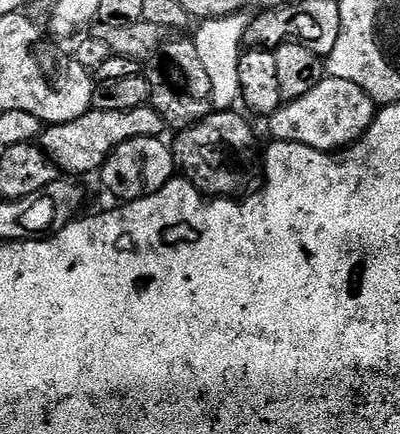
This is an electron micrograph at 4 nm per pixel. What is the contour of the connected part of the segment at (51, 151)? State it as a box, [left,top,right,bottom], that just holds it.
[37,105,165,176]

